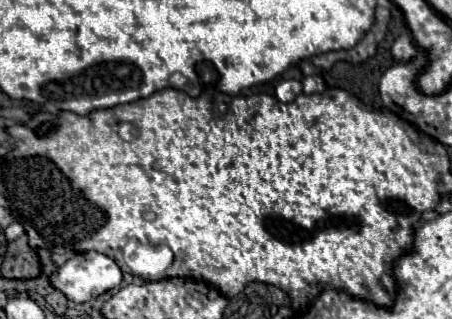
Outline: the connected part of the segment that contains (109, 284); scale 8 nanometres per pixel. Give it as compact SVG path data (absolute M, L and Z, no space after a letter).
M89 250L89 252L81 252L77 256L73 256L71 260L67 260L61 268L57 268L51 276L49 276L49 284L55 286L59 292L63 292L67 296L67 300L73 302L91 302L97 296L105 294L111 288L117 288L123 280L123 272L117 266L117 262L101 252Z

